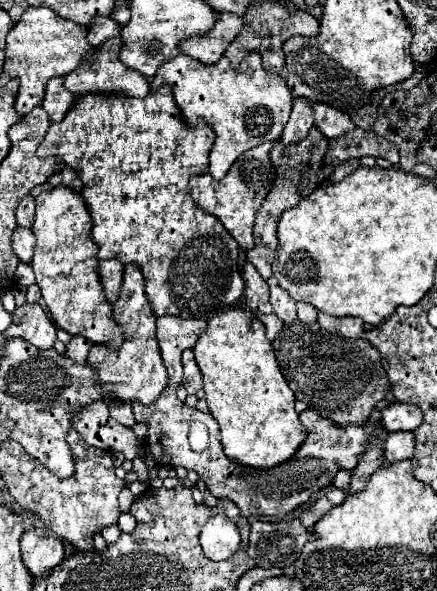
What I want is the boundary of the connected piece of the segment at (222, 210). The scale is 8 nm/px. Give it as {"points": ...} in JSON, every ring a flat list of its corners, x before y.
{"points":[[266,141,246,153,242,153,236,163,230,167,224,179,216,181,210,173,202,173,196,177,190,177,190,189,194,201,206,211,216,215,222,225,228,229,228,233,238,241,242,249,252,249,254,239,252,239,252,225,254,225,254,213,262,205,266,193,272,187,272,163,268,159,268,153,272,149,272,141]]}

